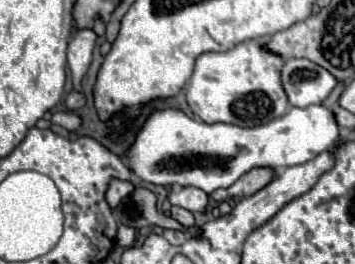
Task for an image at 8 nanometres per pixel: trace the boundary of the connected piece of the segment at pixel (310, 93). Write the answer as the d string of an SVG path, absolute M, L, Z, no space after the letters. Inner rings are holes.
M287 59L281 71L281 83L293 107L321 103L337 85L335 77L309 59Z

